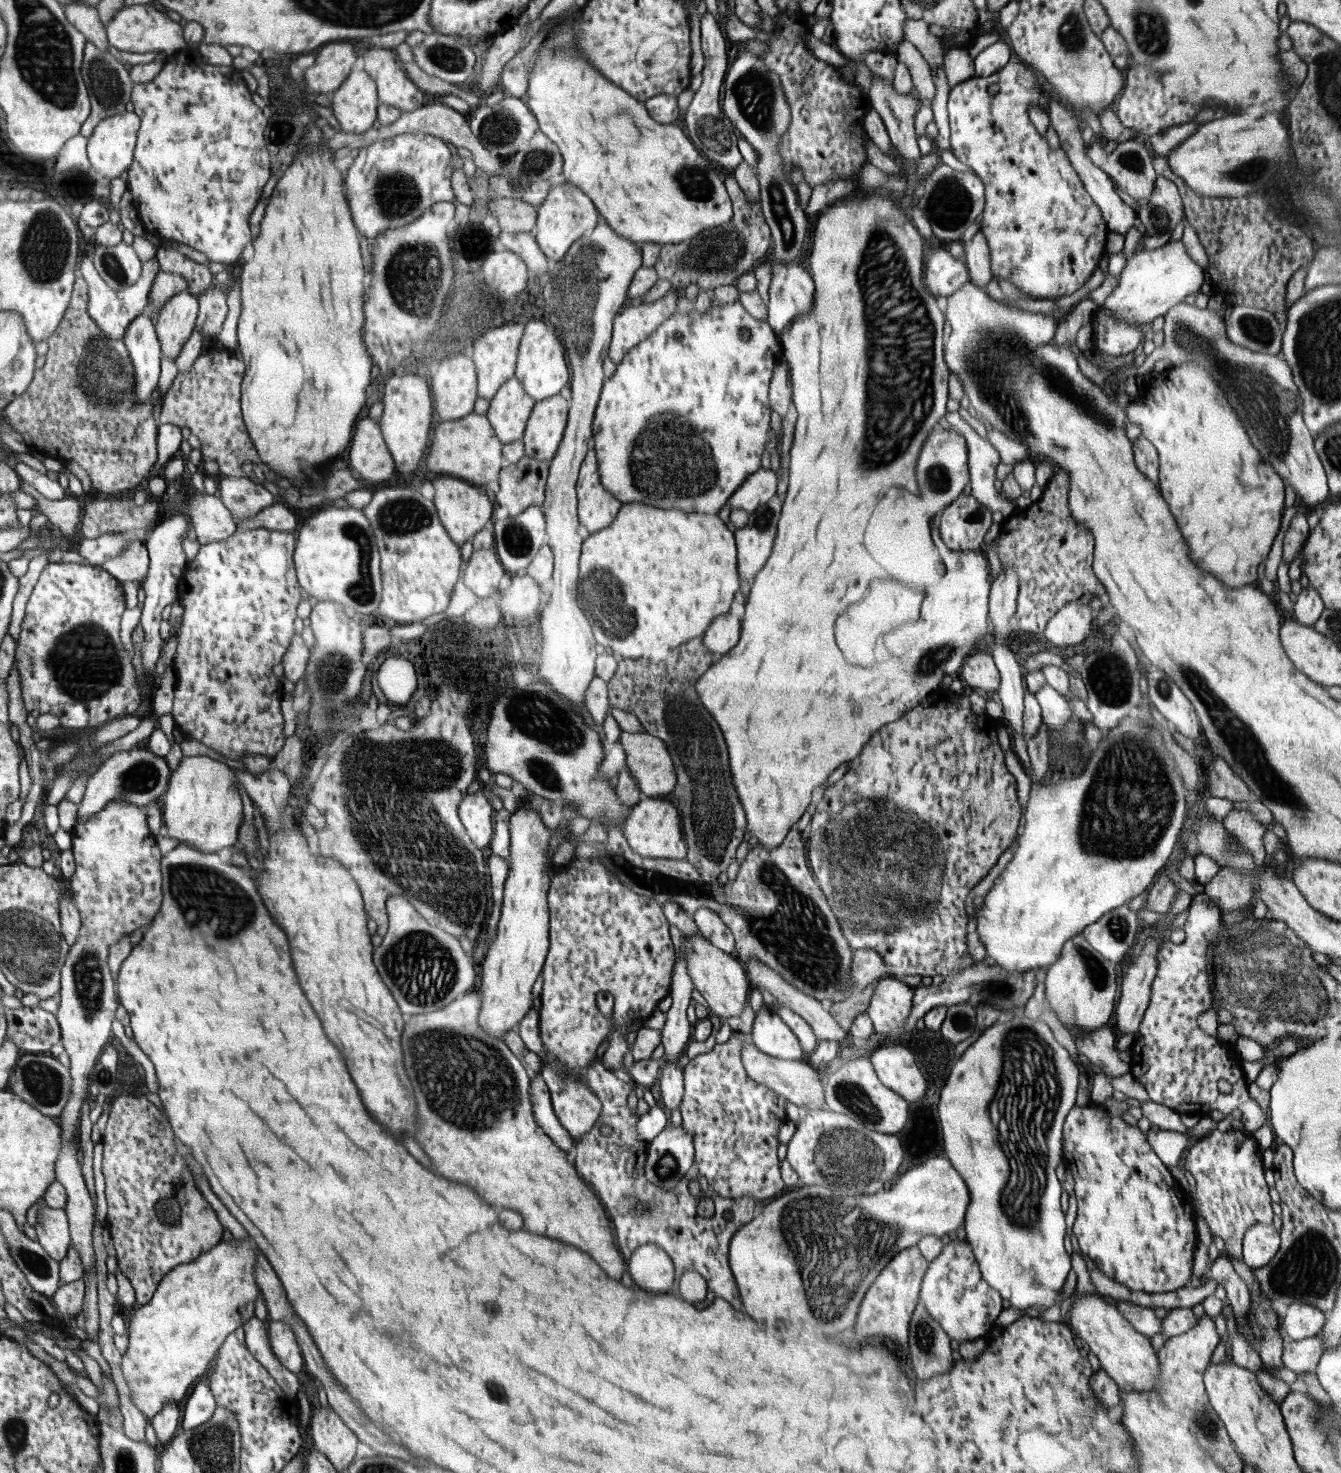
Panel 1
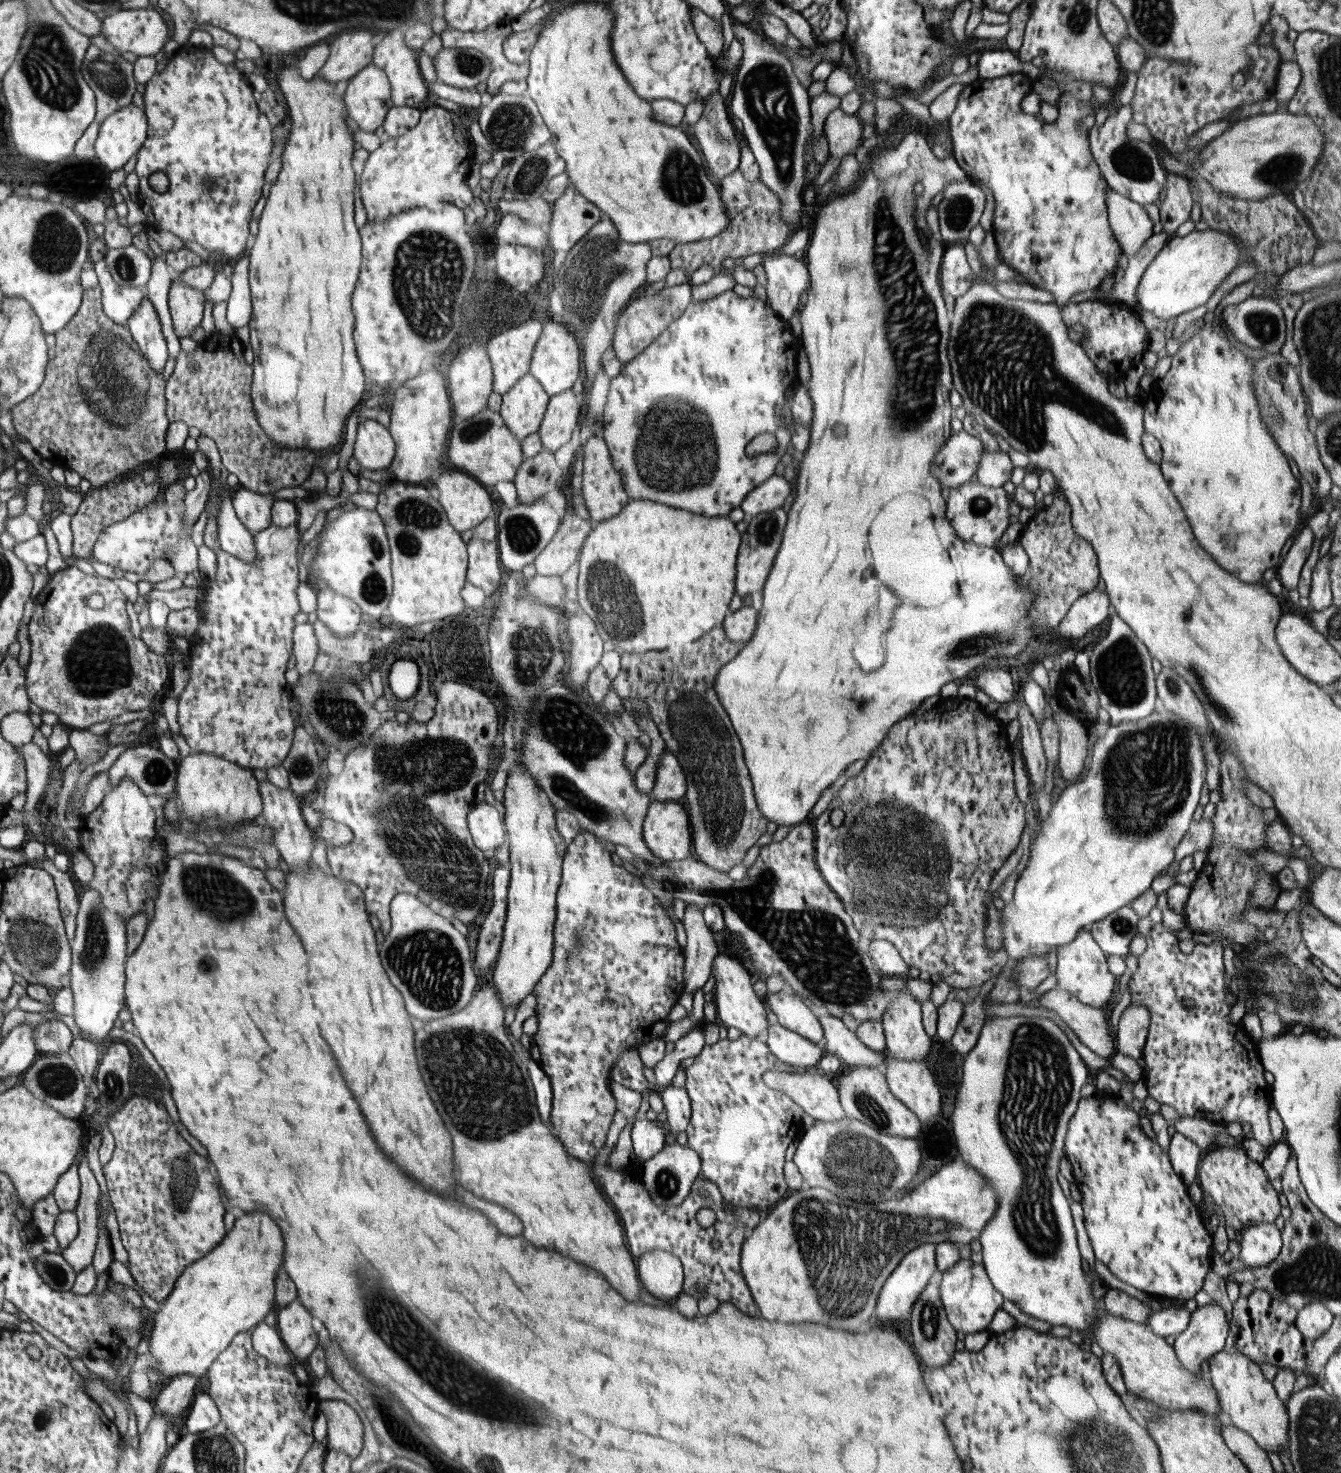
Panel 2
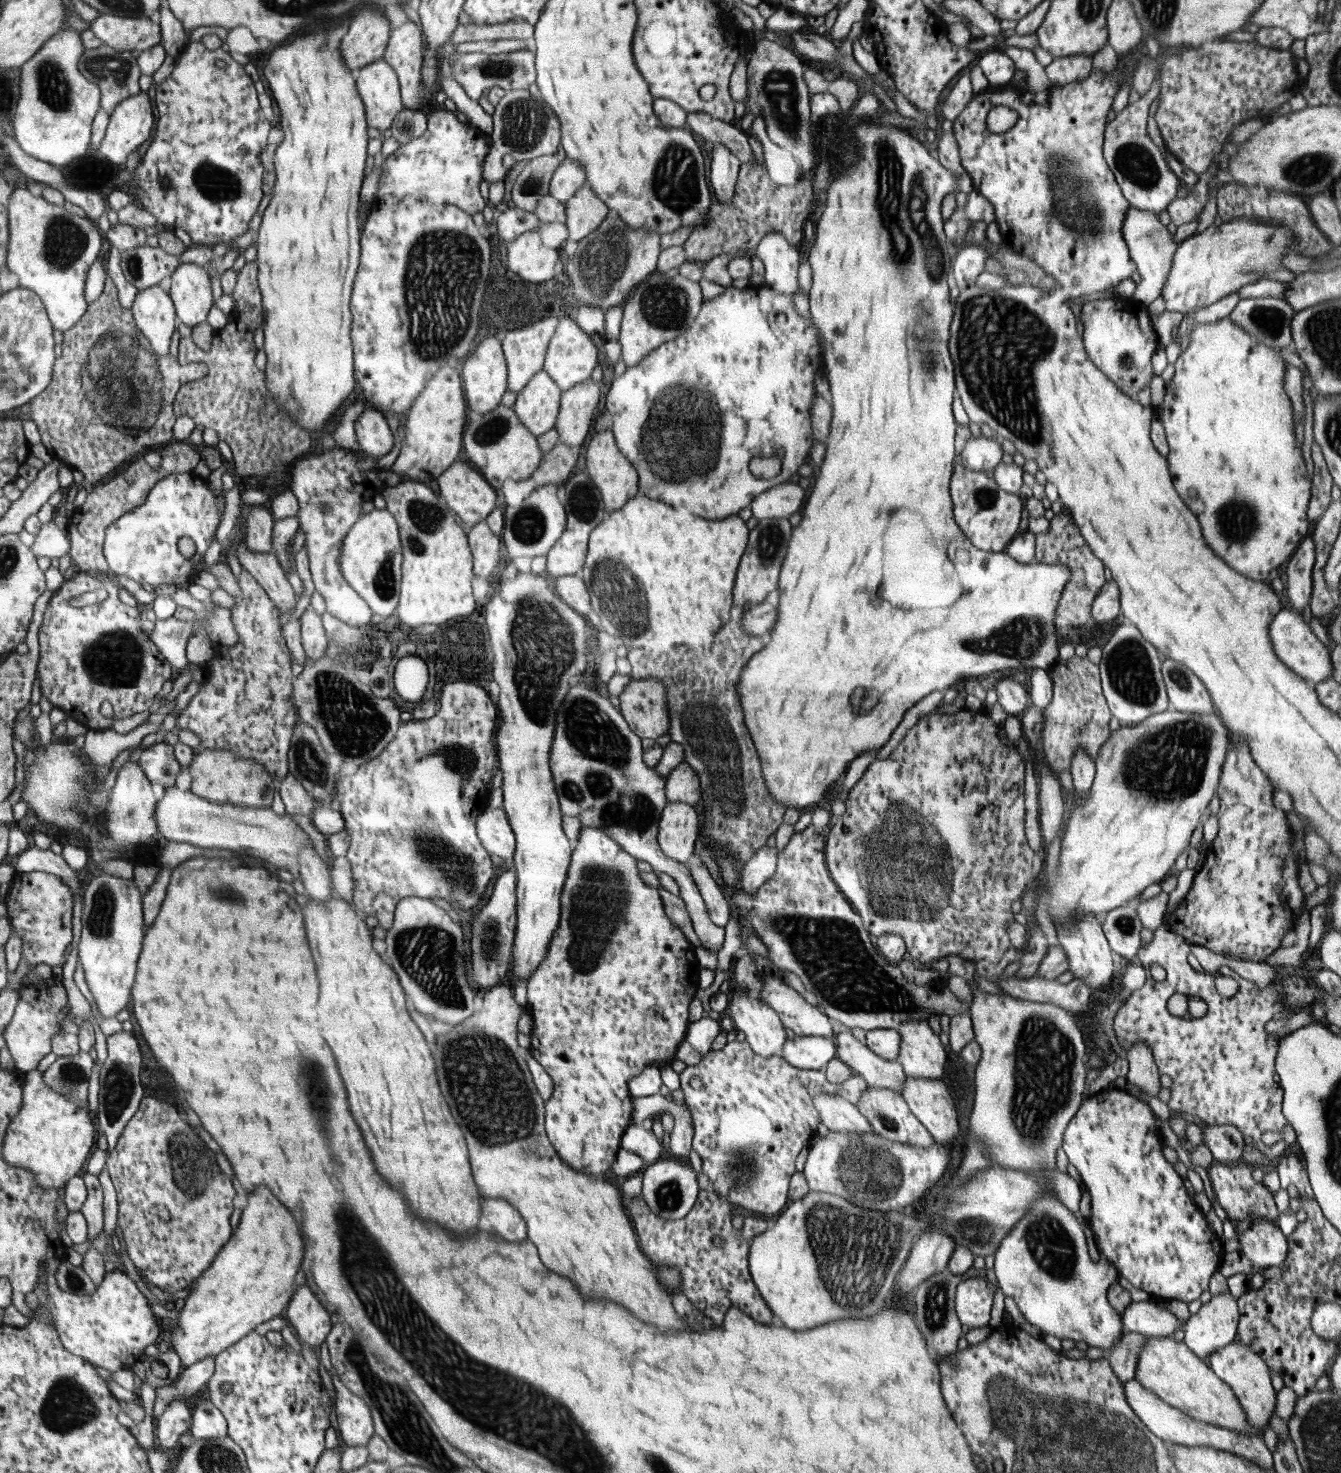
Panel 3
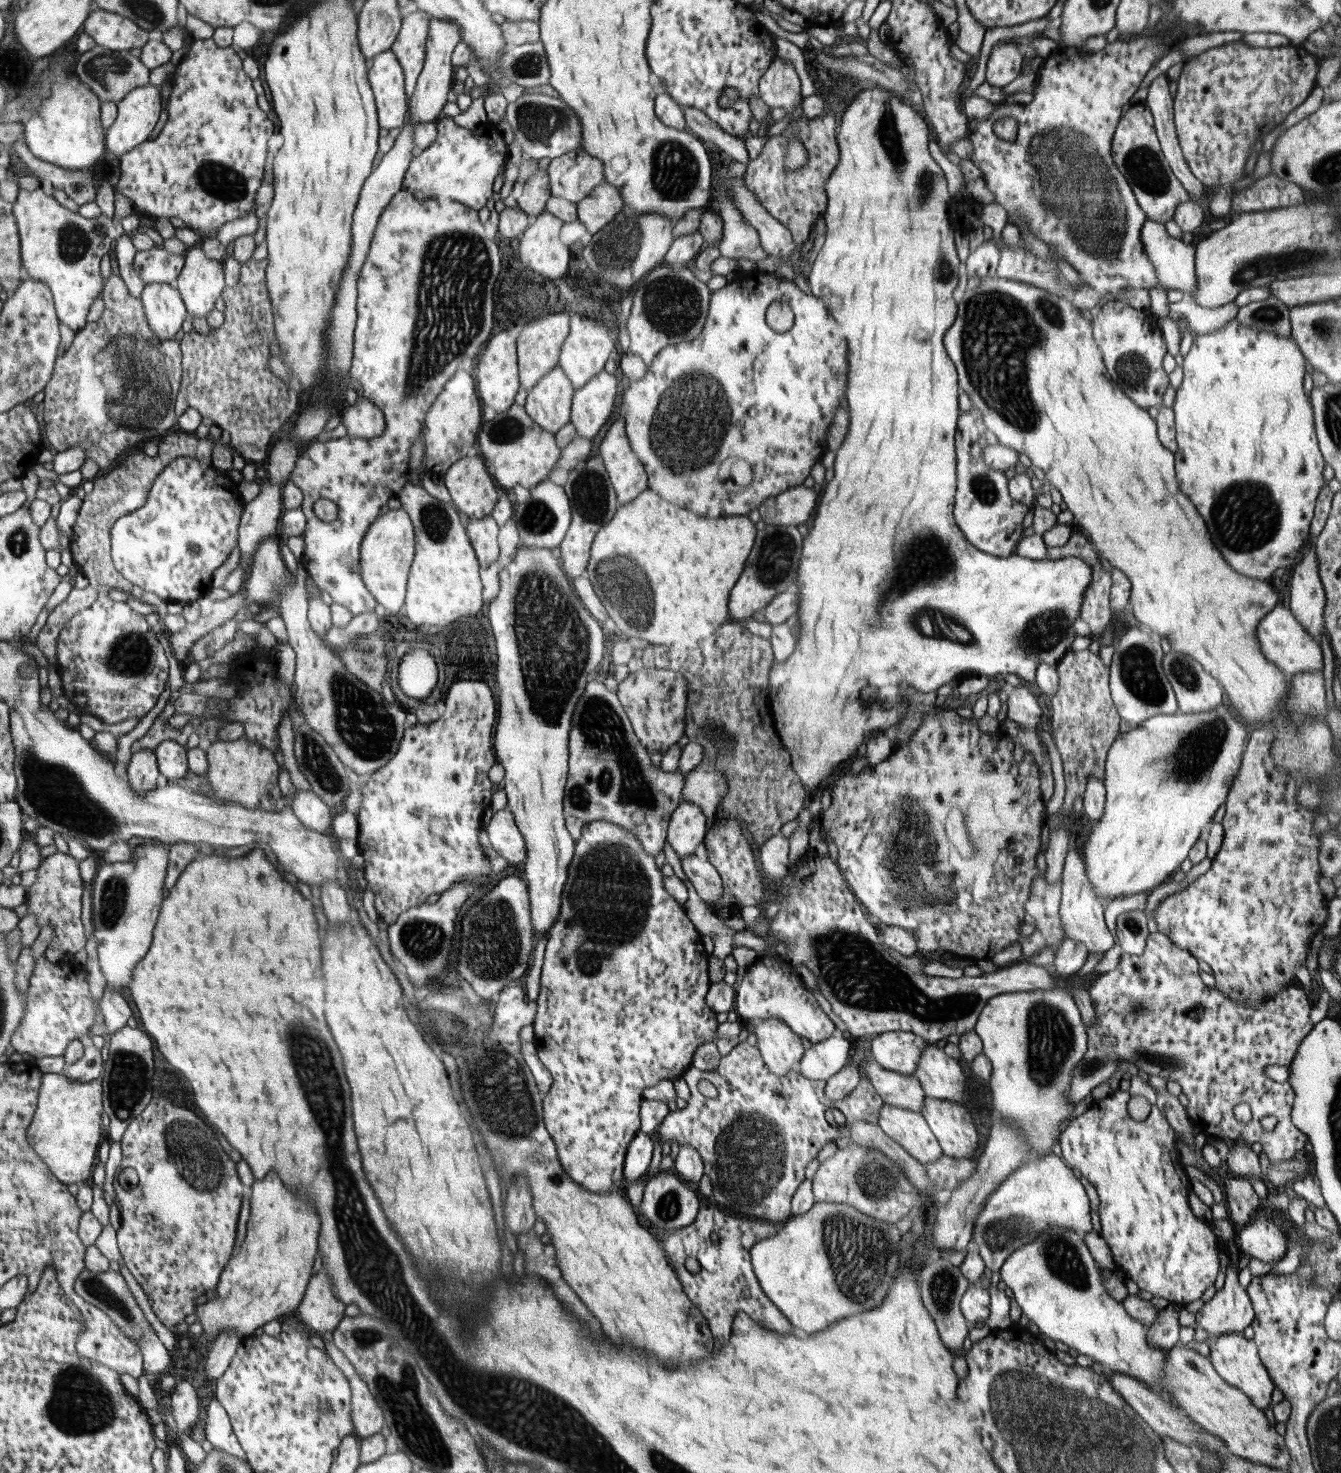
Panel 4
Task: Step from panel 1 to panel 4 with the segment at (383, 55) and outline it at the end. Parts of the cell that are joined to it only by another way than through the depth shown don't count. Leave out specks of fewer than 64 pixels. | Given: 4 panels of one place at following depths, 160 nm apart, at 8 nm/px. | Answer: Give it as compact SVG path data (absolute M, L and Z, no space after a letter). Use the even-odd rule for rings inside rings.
M424 11L408 13L403 20L403 30L391 49L395 52L405 70L406 93L411 98L416 91L416 80L424 68L426 56L426 38L428 38L428 22L431 16Z

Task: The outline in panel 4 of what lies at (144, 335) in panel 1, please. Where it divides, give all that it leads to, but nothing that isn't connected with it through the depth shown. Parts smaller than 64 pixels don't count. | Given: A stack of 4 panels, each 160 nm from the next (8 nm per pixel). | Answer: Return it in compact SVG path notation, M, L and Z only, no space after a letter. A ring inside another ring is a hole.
M152 283L145 285L140 296L140 302L144 306L144 316L146 316L148 326L150 326L152 332L156 333L156 336L160 337L160 340L174 338L174 334L182 328L182 324L184 324L184 320L188 316L186 314L186 308L184 308L183 297L179 290L170 286L170 283Z

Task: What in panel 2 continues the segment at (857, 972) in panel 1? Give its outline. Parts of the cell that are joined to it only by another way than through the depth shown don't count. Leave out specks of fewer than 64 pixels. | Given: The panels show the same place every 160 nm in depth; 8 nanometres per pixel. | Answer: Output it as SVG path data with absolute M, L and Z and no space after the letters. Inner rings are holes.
M873 940L869 944L869 953L876 968L884 977L904 976L909 966L900 956L898 949L889 940Z

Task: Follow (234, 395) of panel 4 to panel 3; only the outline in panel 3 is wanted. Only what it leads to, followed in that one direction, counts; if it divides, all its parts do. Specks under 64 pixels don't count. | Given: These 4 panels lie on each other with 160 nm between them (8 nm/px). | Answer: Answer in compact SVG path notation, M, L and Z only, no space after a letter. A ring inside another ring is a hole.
M256 260L246 263L237 274L237 283L231 294L234 311L226 327L216 331L210 350L196 348L191 337L181 338L178 347L180 364L202 362L208 367L208 374L200 380L186 382L180 388L174 411L176 416L191 416L196 425L216 430L220 441L227 443L232 450L238 478L257 477L262 486L276 486L284 482L288 464L310 450L312 438L287 410L276 406L274 398L268 394L264 372L252 370L256 358L254 332L264 322L258 274Z

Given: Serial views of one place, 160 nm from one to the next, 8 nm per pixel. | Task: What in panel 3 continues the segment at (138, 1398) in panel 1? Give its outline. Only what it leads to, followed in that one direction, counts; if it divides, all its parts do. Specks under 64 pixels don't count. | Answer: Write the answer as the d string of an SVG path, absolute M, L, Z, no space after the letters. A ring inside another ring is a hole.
M260 1186L248 1196L248 1206L243 1210L236 1234L217 1255L210 1269L200 1275L190 1288L188 1299L176 1306L180 1313L178 1328L172 1330L170 1348L178 1353L181 1364L188 1367L201 1361L203 1358L215 1357L219 1352L226 1351L228 1347L239 1343L244 1336L252 1333L255 1328L274 1318L283 1315L295 1295L296 1274L304 1260L304 1240L298 1222L288 1208L278 1202L270 1188Z

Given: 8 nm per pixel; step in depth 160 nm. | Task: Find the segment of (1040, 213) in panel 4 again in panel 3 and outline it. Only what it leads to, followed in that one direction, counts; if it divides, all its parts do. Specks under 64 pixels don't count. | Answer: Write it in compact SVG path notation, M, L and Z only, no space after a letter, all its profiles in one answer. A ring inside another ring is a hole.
M1094 69L1084 80L1063 85L1052 85L1048 90L1048 102L1046 104L1034 103L1032 105L1020 102L1018 91L1010 83L1000 86L996 85L994 89L996 87L997 91L987 89L976 96L972 96L966 108L953 120L953 133L959 146L961 163L966 170L968 178L971 180L972 188L980 192L982 196L985 196L994 205L995 222L999 225L1003 242L1008 244L1014 252L1021 253L1023 256L1027 256L1030 260L1036 262L1047 274L1051 274L1056 279L1056 284L1060 284L1068 292L1068 296L1072 296L1075 299L1076 296L1083 296L1082 294L1111 290L1120 284L1122 280L1131 278L1132 274L1137 270L1136 263L1130 256L1129 248L1123 235L1123 224L1128 211L1131 209L1131 204L1126 200L1120 185L1116 182L1114 173L1110 170L1103 155L1104 133L1112 116L1111 106L1114 102L1114 97L1118 94L1118 90L1120 90L1120 82L1122 80L1124 80L1124 72L1122 70L1115 69L1114 72L1108 74ZM1000 105L1015 110L1019 117L1016 124L1008 132L996 134L987 129L986 118L992 108Z

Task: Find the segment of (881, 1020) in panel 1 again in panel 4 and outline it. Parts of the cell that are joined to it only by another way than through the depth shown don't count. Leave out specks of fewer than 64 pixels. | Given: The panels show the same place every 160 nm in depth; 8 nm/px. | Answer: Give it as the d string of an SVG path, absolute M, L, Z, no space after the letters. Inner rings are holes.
M927 1042L927 1046L924 1047L921 1053L922 1056L920 1056L920 1061L916 1065L914 1076L920 1081L925 1096L936 1100L951 1100L952 1102L962 1103L966 1076L964 1076L958 1061L946 1055L943 1049L937 1047L934 1042Z

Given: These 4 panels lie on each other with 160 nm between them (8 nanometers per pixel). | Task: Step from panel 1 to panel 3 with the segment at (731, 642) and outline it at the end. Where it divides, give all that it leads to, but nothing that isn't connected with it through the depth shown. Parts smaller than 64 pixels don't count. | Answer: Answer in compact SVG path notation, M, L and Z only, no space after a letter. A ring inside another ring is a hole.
M776 589L760 604L752 605L752 608L743 614L742 625L744 630L751 635L762 636L771 632L777 621L779 605L779 590Z

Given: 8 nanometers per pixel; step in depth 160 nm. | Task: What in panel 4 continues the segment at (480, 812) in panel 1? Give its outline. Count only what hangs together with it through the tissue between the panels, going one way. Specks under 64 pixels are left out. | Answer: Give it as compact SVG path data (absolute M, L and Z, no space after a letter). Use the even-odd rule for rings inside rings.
M504 809L489 813L485 825L491 846L497 854L515 866L522 864L527 856L527 844L524 844L525 838L512 812Z

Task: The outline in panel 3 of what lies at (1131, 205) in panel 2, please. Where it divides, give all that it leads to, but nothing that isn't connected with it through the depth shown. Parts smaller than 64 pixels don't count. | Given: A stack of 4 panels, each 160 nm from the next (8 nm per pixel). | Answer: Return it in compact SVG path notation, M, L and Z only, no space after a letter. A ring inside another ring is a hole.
M1132 206L1123 224L1123 235L1141 278L1140 282L1136 284L1133 299L1148 306L1162 294L1179 243L1172 239L1173 234L1168 231L1166 225L1160 222L1157 213L1138 210Z

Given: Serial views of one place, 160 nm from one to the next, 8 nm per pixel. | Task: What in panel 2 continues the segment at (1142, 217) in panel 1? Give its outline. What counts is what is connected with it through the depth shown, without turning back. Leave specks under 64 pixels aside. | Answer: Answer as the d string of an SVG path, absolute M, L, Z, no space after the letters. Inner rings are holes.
M1168 172L1164 198L1159 204L1161 216L1159 222L1164 225L1163 231L1174 234L1180 224L1190 219L1194 202L1188 178Z

